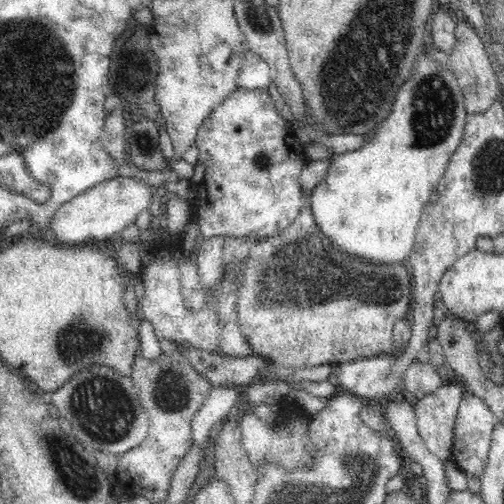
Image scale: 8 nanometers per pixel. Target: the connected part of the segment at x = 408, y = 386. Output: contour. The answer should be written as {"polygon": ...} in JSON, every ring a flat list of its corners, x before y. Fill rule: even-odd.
{"polygon":[[418,360,412,361,412,364,408,366,402,381,405,386,404,393,410,401,432,394,442,385,436,367]]}

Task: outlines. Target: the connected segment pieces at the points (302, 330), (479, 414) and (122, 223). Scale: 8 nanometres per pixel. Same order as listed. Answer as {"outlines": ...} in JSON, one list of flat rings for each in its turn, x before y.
{"outlines":[[[303,206,298,217,292,221,290,226,280,230,278,235,266,238,240,238,224,237,224,246,222,246,222,259,224,259,223,272,224,275,233,275,234,271,238,271,238,275,242,275,242,280,238,281,238,298,236,298,236,319,240,325,240,331,244,333,246,341,250,343,252,352,260,357,264,357,273,363,280,364,288,368,312,368,318,364,340,364,350,362,356,359,374,358,384,353,394,353,393,346,393,326,397,320,404,318,408,308,410,308,410,299,413,295,413,283,410,282,410,272,400,264,379,264,379,262,363,262,361,258,355,258,351,254,343,254,335,244,331,242,331,238,327,238,318,225,314,221,314,214,311,207]],[[466,392,460,401,460,408,458,408,458,414,454,420,454,444,452,444,451,456,451,460,456,463,456,467,462,473,481,479,488,464,494,427,498,424,500,424,498,418,485,404,485,400]],[[118,175,102,181,82,194,74,196,66,204,62,204,50,222,50,229,60,242,68,242,68,244,76,244,82,240,114,238,119,236,124,228,134,224,141,212,149,211,148,206,156,194,156,189,156,186,149,186,135,177]]]}

